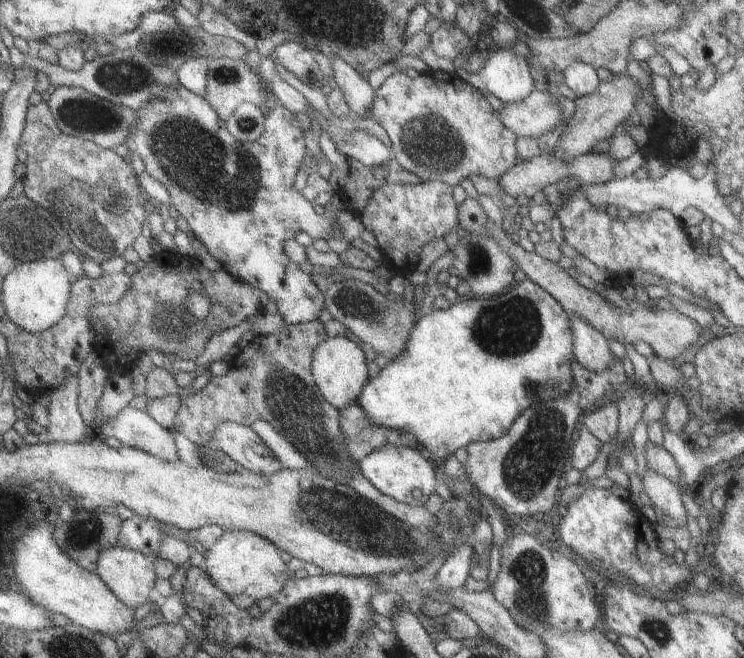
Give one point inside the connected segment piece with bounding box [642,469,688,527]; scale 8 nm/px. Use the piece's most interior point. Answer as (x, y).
(665, 496)

